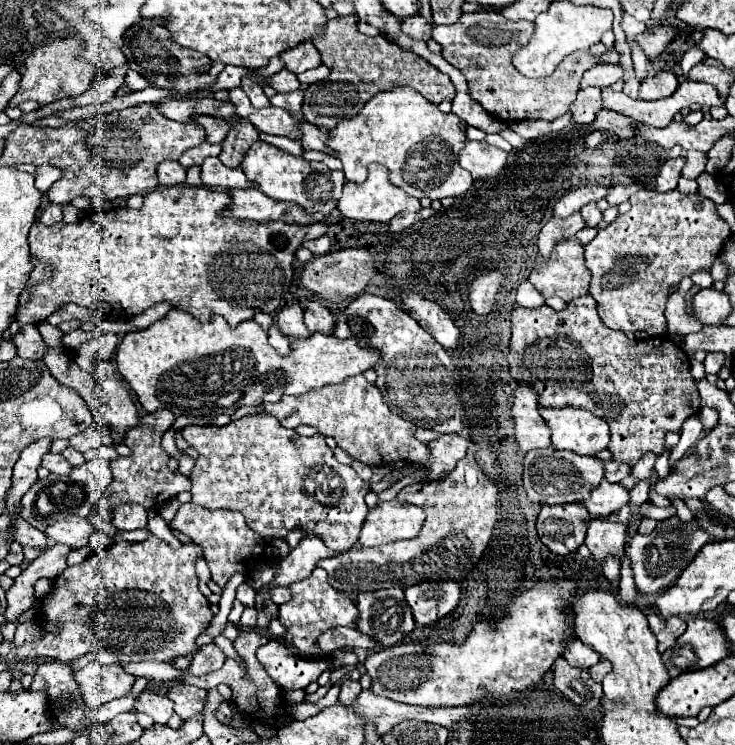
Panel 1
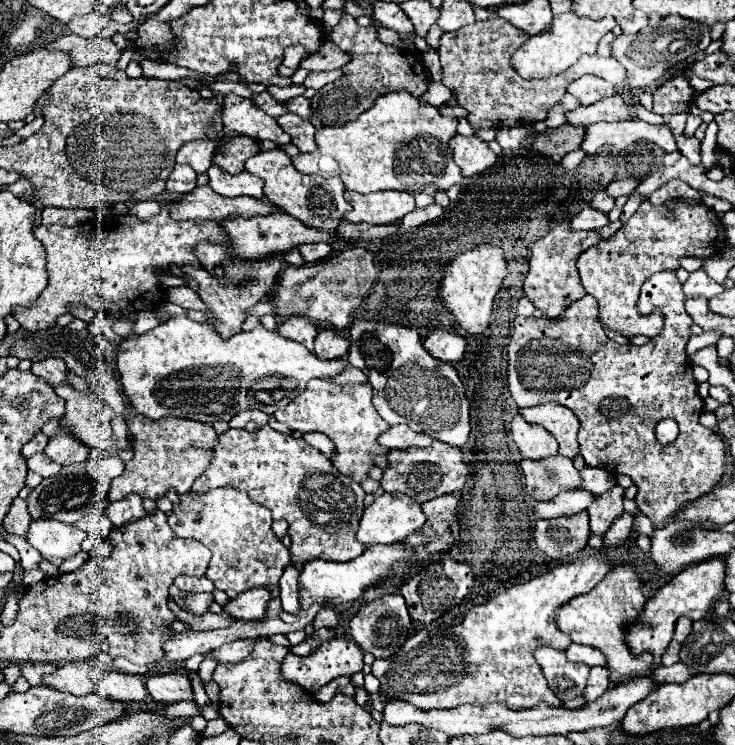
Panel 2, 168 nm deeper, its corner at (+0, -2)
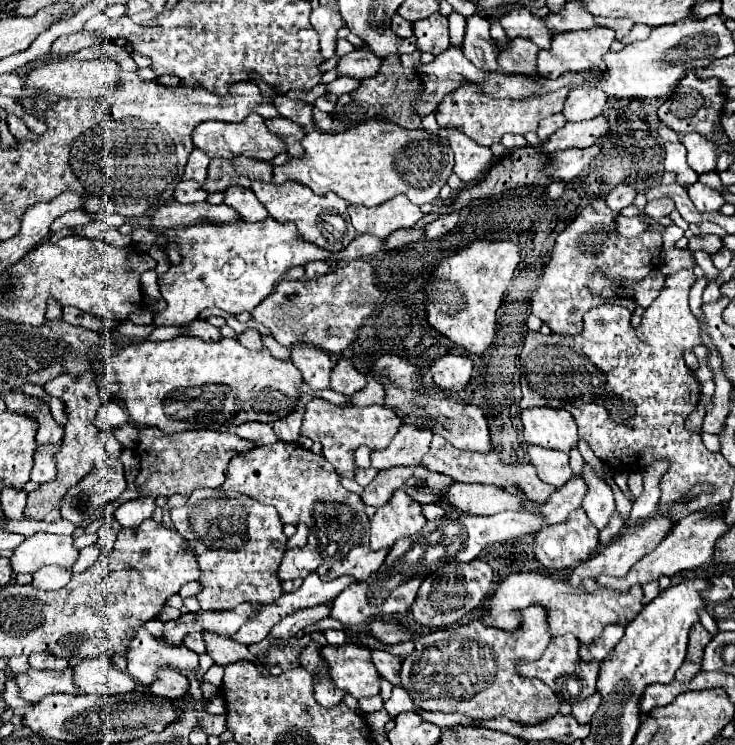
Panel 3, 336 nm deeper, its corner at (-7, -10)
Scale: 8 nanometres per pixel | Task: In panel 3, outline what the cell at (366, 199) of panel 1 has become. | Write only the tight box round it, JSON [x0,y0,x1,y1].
[349,195,423,239]

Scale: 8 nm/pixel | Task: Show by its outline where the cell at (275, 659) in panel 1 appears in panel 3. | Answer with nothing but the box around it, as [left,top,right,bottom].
[321,643,379,699]

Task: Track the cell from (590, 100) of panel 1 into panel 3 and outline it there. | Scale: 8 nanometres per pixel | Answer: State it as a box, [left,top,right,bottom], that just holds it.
[537,113,567,143]

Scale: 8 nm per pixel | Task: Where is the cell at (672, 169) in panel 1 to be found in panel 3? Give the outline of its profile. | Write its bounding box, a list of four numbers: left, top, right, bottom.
[645,197,675,219]

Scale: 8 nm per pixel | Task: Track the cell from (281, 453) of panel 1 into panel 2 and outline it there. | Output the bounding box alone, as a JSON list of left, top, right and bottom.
[192,427,366,565]

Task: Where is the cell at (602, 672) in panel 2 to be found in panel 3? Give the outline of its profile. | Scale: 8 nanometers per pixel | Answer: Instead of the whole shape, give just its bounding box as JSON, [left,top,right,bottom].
[573,693,601,723]

